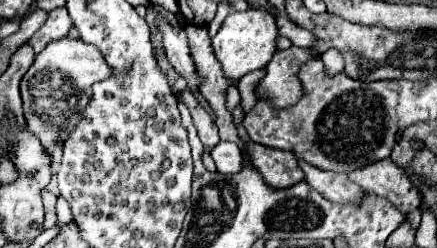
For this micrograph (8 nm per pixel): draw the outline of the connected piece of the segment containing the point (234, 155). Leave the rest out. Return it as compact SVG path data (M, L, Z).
M220 141L212 151L210 151L216 169L220 173L236 173L242 167L242 155L240 155L240 147L232 141Z

